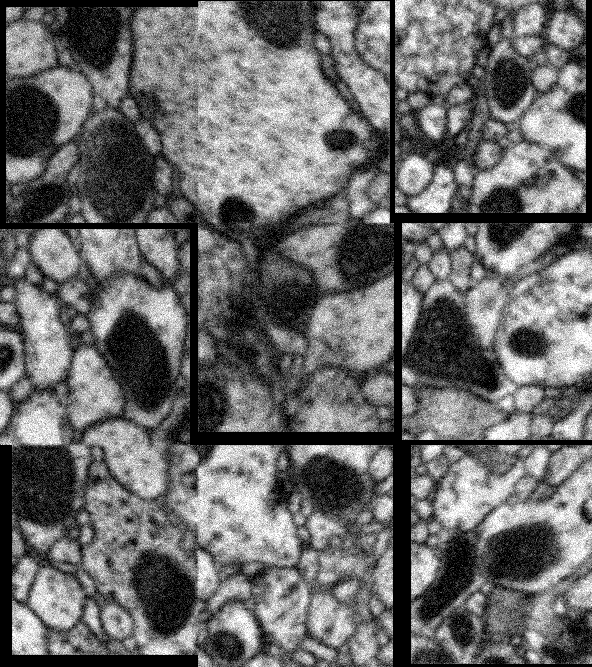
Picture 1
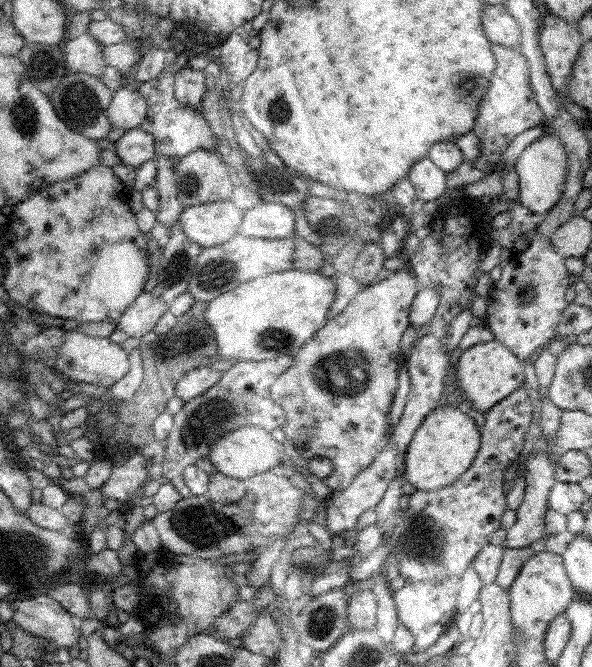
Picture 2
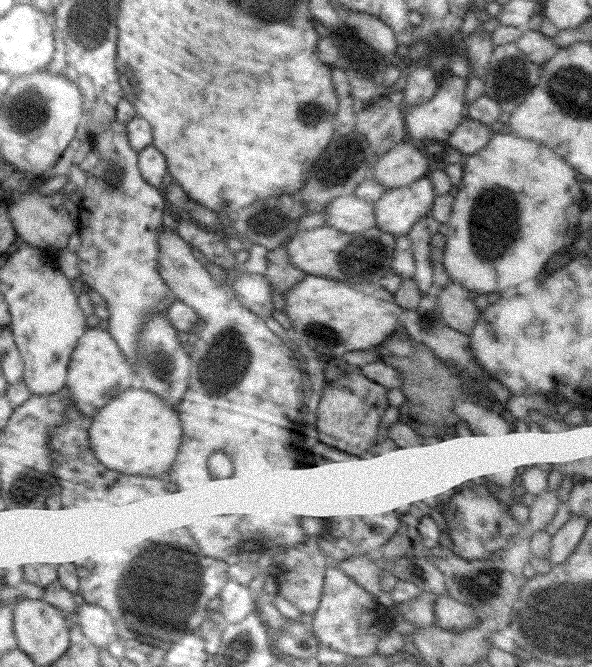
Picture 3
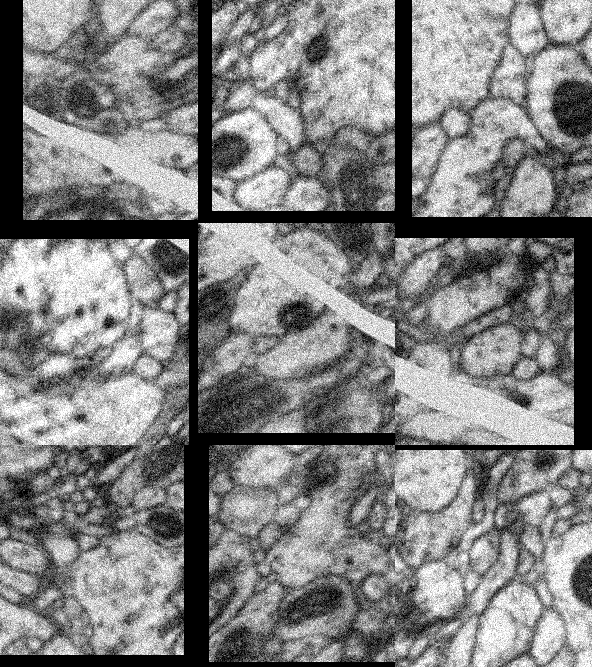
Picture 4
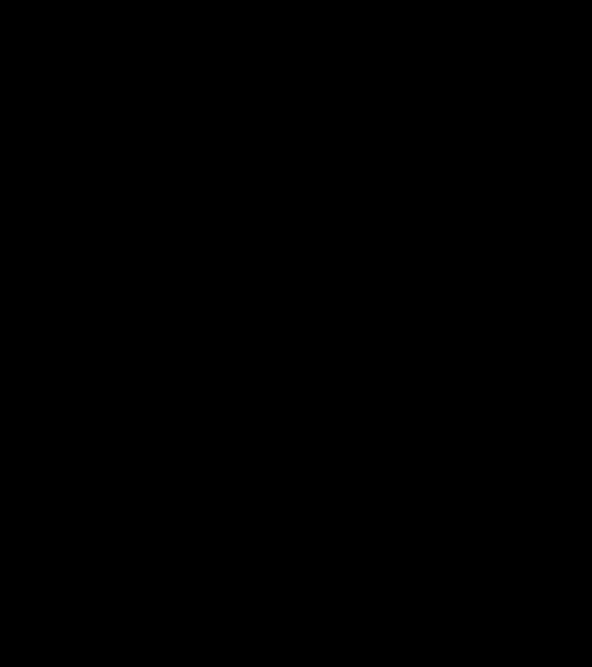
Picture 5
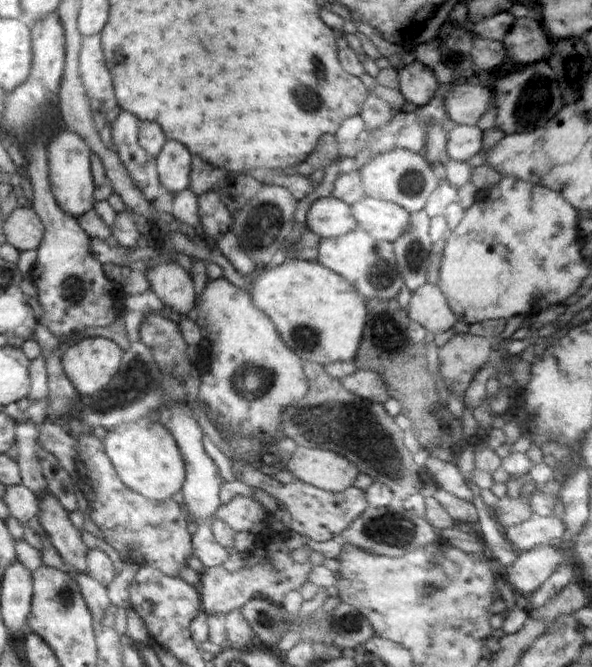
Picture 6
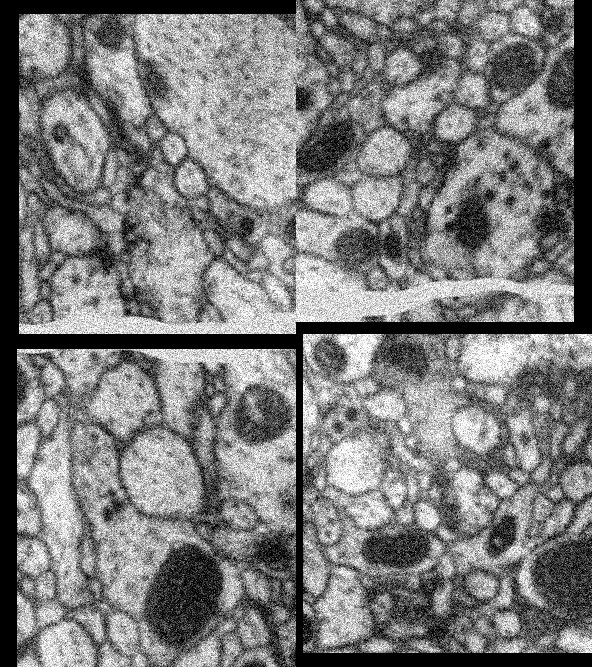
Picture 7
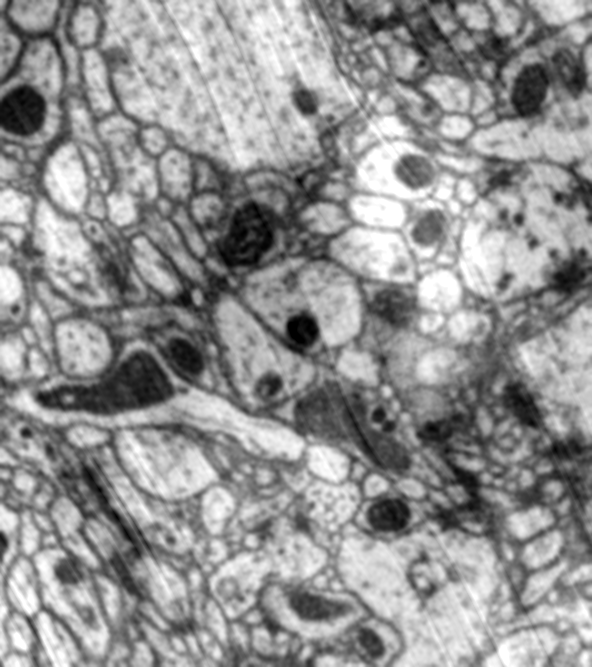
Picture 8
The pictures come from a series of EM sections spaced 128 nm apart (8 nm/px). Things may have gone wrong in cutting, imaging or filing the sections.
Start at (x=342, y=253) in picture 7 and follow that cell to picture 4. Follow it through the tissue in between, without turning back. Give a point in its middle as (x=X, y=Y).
(x=225, y=254)

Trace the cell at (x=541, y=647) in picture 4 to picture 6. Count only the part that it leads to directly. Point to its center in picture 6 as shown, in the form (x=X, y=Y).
(x=14, y=588)

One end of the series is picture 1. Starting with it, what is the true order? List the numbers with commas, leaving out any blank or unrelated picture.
1, 3, 7, 2, 6, 8, 4

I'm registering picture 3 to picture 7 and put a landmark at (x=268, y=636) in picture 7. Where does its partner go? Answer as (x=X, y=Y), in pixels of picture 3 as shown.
(x=256, y=620)

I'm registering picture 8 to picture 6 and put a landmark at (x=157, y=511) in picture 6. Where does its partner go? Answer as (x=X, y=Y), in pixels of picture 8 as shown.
(x=173, y=512)

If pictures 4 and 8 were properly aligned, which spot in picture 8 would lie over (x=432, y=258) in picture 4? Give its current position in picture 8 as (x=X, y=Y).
(x=131, y=239)

